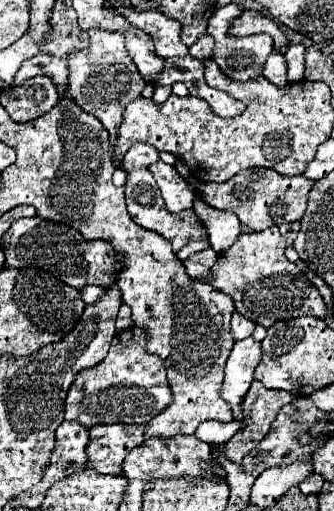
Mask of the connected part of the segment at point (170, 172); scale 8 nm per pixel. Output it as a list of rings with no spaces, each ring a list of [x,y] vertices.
[[[157,161],[151,167],[151,173],[161,189],[169,213],[179,213],[181,209],[191,209],[195,201],[195,189],[187,179],[183,179],[173,165]]]

